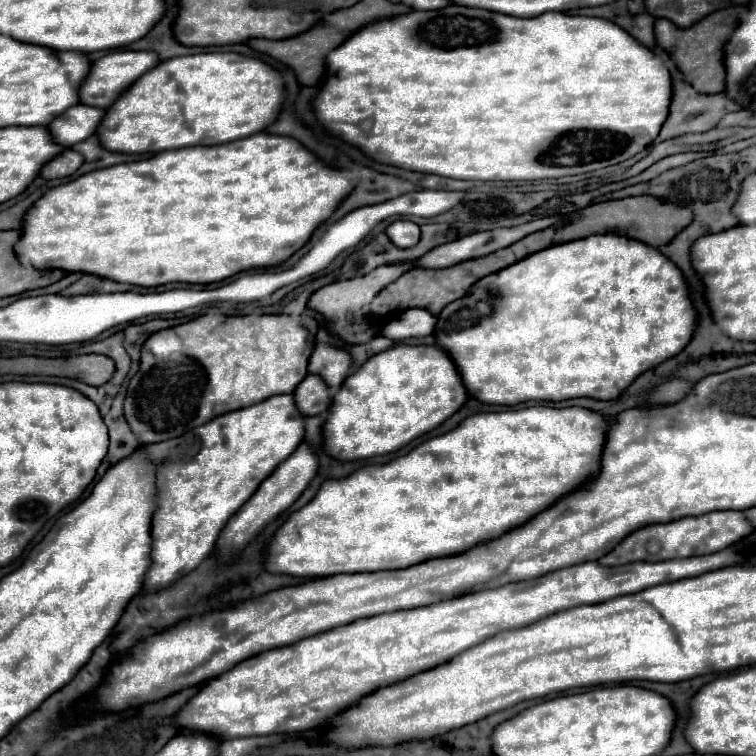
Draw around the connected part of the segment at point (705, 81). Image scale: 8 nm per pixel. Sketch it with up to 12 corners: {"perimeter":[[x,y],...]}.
{"perimeter":[[742,6],[690,28],[656,20],[656,40],[704,94],[724,92],[724,46]]}

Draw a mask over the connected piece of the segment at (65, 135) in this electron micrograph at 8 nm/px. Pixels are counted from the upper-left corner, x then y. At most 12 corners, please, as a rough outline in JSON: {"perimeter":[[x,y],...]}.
{"perimeter":[[78,104],[48,128],[70,148],[90,138],[106,110]]}

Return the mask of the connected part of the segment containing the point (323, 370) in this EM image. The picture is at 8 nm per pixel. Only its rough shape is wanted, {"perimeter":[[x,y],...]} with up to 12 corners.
{"perimeter":[[318,344],[308,374],[320,376],[330,390],[348,376],[346,350]]}

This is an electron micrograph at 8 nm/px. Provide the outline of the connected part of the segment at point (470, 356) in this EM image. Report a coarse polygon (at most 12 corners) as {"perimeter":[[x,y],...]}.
{"perimeter":[[618,234],[476,282],[434,328],[470,398],[618,398],[690,342]]}

